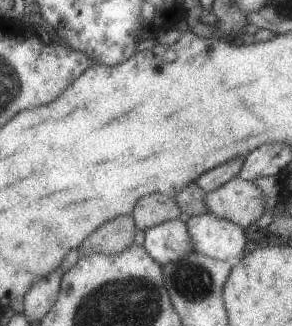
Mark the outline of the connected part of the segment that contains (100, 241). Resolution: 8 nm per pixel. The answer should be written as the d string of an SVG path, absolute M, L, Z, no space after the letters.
M131 215L112 218L87 235L76 250L82 256L119 254L133 242L134 229Z

